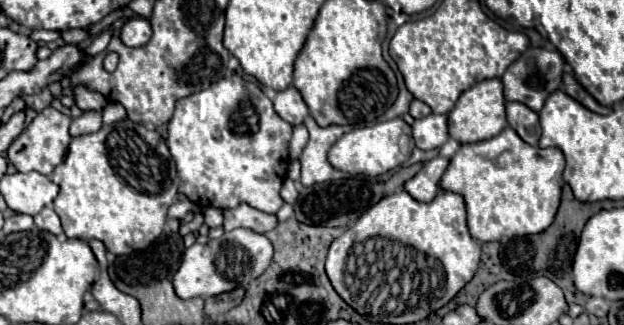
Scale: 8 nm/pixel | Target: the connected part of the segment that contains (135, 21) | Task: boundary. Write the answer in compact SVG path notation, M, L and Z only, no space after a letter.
M133 17L121 27L121 41L127 47L141 47L149 43L149 35L153 35L153 31L145 17Z

